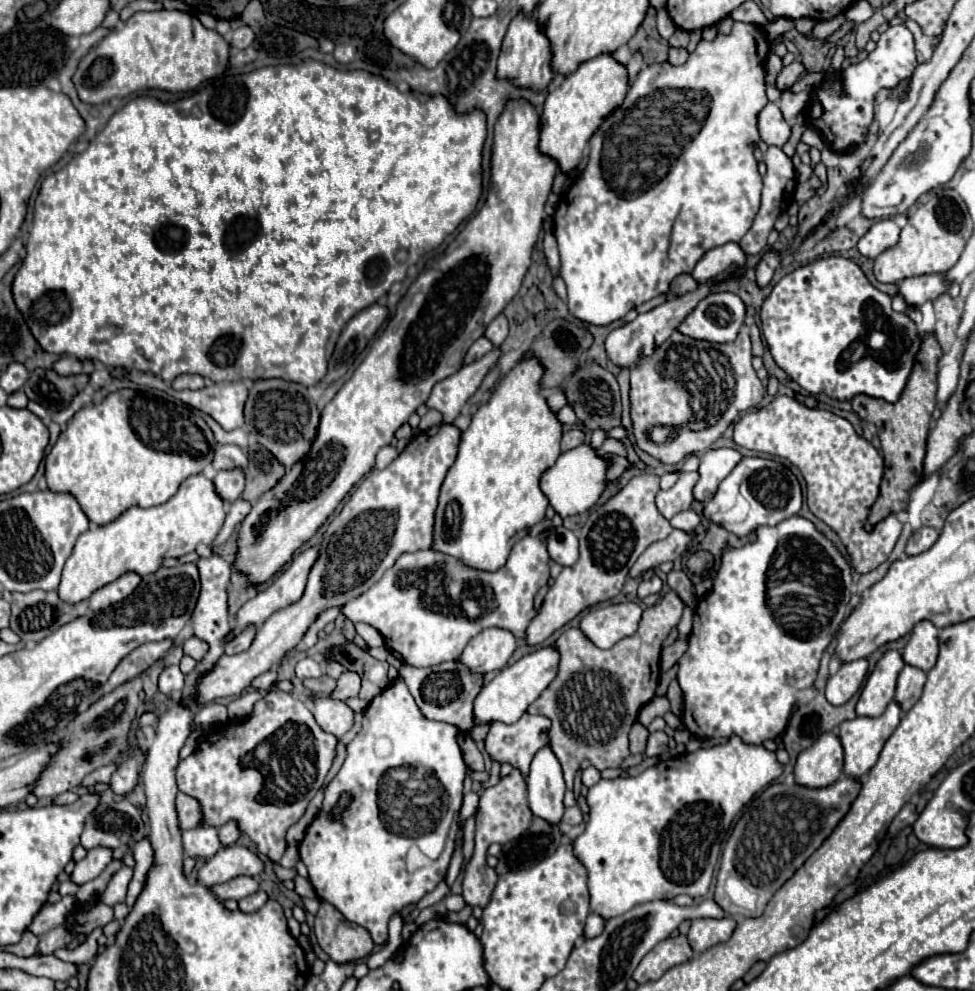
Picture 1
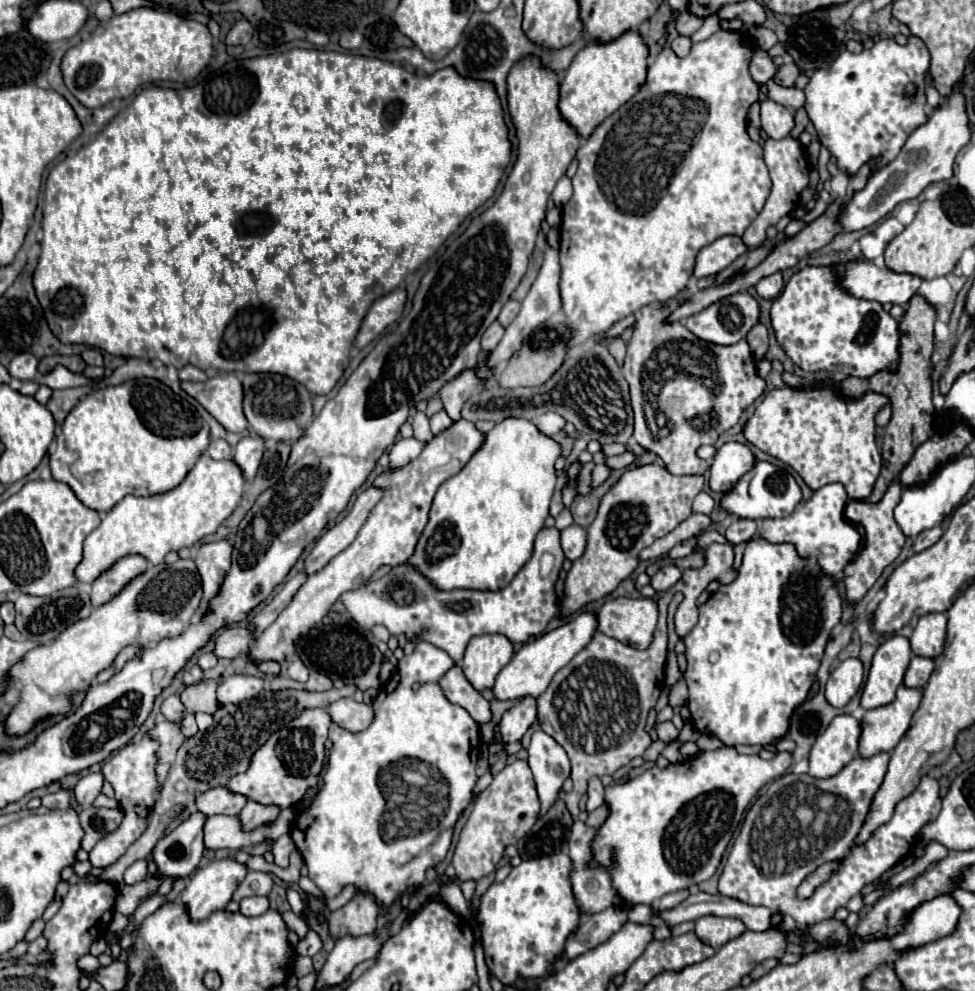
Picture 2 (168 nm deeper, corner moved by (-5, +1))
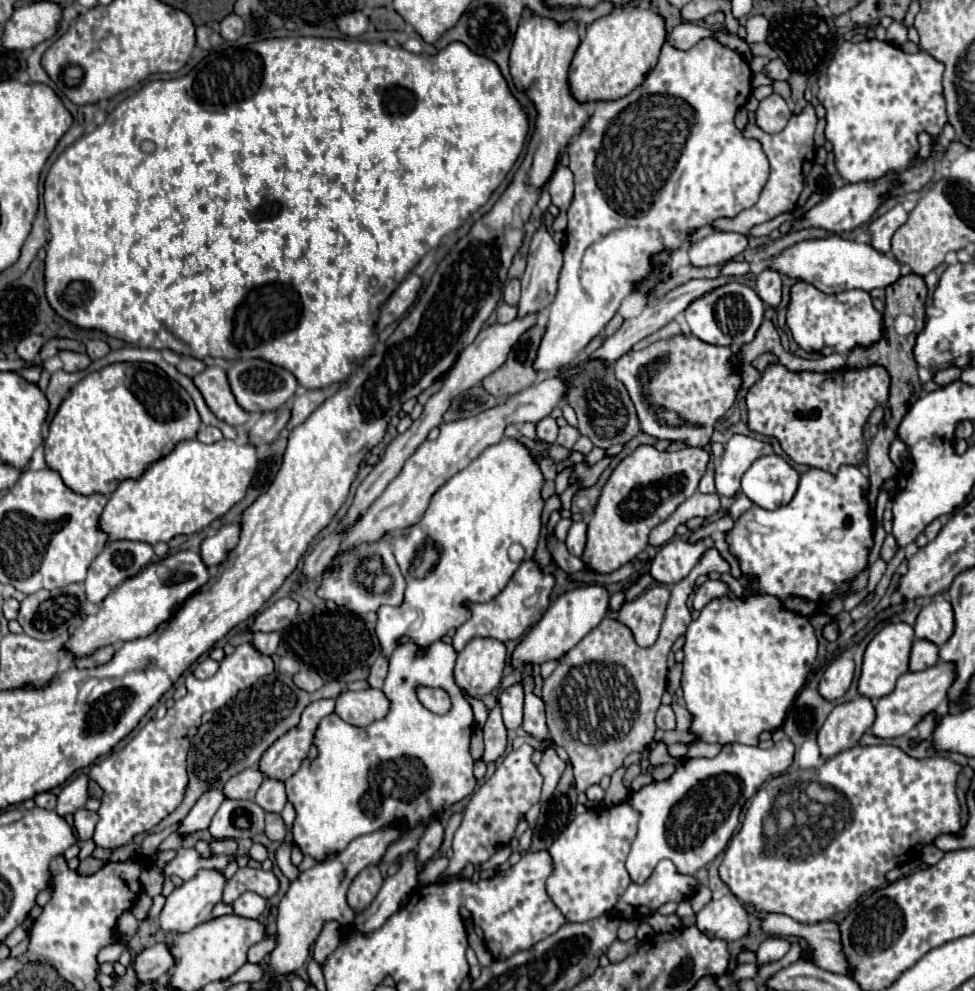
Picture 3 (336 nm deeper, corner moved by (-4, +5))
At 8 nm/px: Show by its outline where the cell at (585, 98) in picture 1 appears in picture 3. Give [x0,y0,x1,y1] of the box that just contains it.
[569,7,665,101]

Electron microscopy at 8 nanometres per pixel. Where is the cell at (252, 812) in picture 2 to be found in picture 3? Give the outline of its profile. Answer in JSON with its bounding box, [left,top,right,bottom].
[255,779,287,813]

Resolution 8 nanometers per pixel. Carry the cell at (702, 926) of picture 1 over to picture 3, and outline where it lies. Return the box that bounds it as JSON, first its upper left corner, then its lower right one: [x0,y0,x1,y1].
[697,891,749,941]

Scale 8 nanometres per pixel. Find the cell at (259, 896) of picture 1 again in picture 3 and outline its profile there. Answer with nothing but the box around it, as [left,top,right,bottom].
[233,891,267,919]

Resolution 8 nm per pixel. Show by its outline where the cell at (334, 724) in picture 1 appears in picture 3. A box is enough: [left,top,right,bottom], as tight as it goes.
[335,689,389,727]

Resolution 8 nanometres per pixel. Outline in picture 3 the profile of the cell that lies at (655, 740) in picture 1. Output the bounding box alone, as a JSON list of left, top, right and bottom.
[655,705,675,729]

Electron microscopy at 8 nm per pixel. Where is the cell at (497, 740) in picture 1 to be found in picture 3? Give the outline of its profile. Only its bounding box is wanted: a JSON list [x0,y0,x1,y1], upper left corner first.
[501,683,523,729]

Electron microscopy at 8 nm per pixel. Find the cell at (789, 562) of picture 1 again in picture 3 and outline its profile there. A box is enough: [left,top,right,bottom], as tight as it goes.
[683,583,817,745]

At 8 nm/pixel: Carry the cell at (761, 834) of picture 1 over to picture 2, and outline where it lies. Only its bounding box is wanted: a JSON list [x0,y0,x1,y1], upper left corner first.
[718,753,940,925]

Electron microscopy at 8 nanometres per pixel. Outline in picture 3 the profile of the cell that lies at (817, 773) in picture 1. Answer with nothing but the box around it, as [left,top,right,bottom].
[817,697,875,759]

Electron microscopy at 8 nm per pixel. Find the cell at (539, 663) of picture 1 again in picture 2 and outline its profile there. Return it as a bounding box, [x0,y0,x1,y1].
[494,613,596,701]

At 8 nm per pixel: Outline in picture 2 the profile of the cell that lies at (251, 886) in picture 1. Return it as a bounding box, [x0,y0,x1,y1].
[234,871,272,901]

